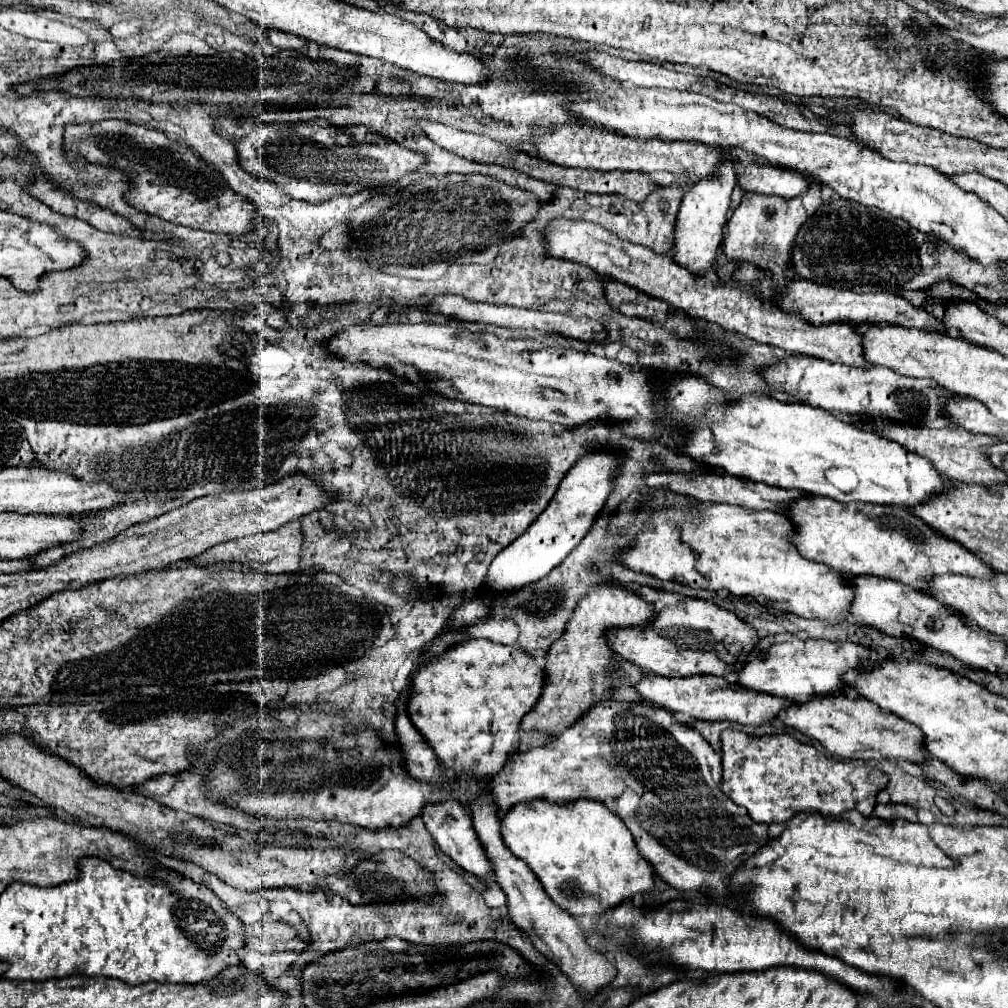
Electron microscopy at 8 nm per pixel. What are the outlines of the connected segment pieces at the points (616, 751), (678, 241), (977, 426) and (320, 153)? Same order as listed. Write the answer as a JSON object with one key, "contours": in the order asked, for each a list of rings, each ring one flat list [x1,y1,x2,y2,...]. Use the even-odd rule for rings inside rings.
{"contours":[[[606,700,598,706,594,706,590,712,586,712,574,726,570,726,568,730,564,730,564,734,556,736,556,738,548,738,542,746,540,740,536,738,522,738,520,742,520,748,516,754,510,754,506,766,500,770,500,774,496,778,492,778,490,782,474,782,474,780,456,780,456,784,450,786,452,790,452,796,458,798,462,804,468,804,468,796,474,794,474,792,480,792,480,790,492,790,492,796,498,804,500,810,506,810,514,804,524,804,524,802,532,802,532,800,548,800,548,802,558,802,558,804,564,804,564,802,574,802,574,800,580,800,580,798,596,798,600,802,604,802,612,812,616,812,624,824,628,826,628,830,632,832,634,840,636,840,636,846,640,850,640,854,654,866,656,874,668,882,672,888,676,890,688,890,688,892,702,892,710,898,726,898,728,894,732,894,730,890,730,878,732,874,744,866,744,862,754,856,760,848,764,848,766,844,770,844,770,838,768,838,768,826,766,824,760,824,760,822,754,822,748,814,746,814,746,808,730,802,730,798,722,792,722,764,720,764,720,754,712,750,712,746,700,736,700,732,696,732,692,726,688,724,682,724,678,722,672,712,668,710,662,710,658,706,650,706,650,704,628,704,628,702,618,702,618,700]],[[724,156,718,164,718,170,700,178,690,190,684,194,684,200,678,210,676,226,674,226,674,262,682,262,686,270,694,270,694,274,706,274,714,264,716,250,722,242,722,228,728,220,730,196,736,186,736,166,730,156]],[[954,398,946,406,946,414,950,414,948,422,952,426,962,426,970,432,986,432,990,412,986,410,986,406,982,406,982,402]],[[220,118,216,120,216,126,222,136,236,142,240,166,246,172,278,184,278,188,288,196,314,204,328,200,332,196,332,186,338,182,370,180,374,186,386,186,398,180,404,172,416,170,424,162,422,154,356,124,334,128,326,120,312,120,298,124,256,126,250,118,244,122,236,118]]]}

